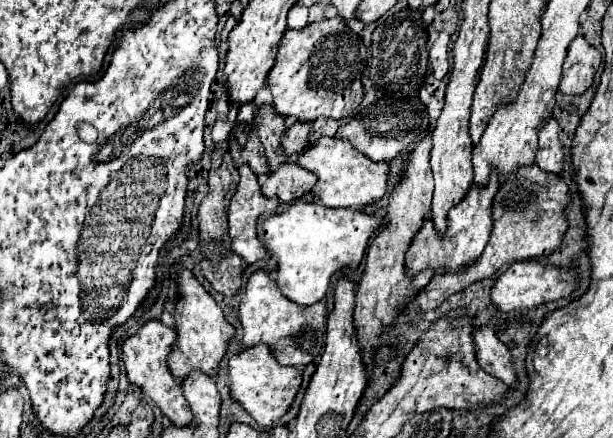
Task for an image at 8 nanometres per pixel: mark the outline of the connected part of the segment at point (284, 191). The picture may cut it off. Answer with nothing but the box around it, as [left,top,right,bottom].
[261,164,317,202]

